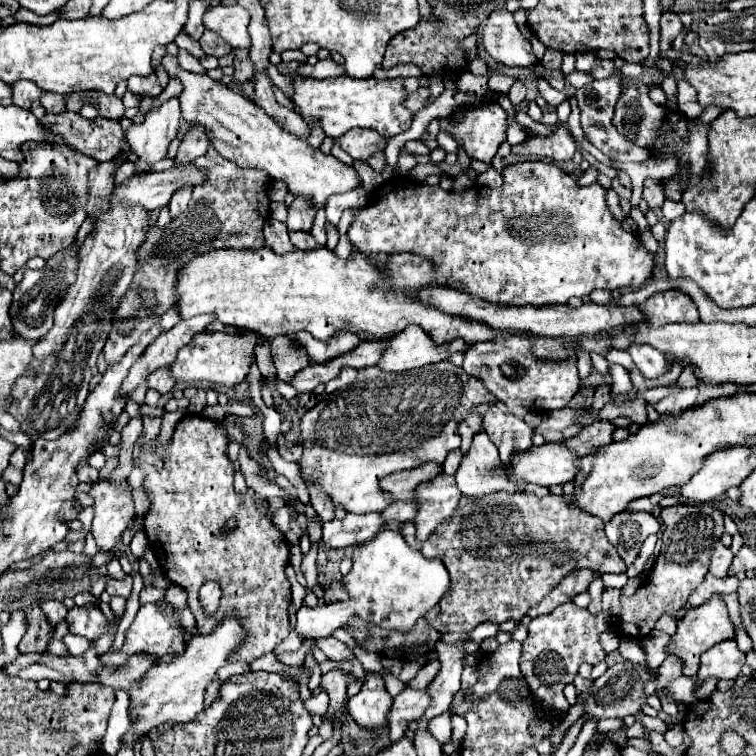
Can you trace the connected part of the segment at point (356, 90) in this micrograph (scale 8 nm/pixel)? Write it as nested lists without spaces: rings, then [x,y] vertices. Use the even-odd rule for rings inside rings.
[[[294,75],[294,95],[292,103],[298,109],[300,117],[312,125],[318,123],[324,135],[336,139],[354,127],[376,129],[384,137],[398,135],[406,131],[412,123],[412,113],[404,109],[406,91],[402,87],[402,79],[384,79],[378,81],[374,77],[368,79],[352,79],[348,75],[336,79],[312,79]]]

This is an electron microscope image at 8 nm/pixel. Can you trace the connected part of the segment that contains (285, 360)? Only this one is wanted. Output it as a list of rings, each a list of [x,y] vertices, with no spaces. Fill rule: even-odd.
[[[274,337],[270,341],[270,351],[276,365],[276,377],[286,383],[310,363],[304,347],[298,347],[292,337]]]

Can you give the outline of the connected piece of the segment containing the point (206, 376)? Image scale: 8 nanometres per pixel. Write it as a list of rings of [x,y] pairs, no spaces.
[[[198,333],[192,343],[188,343],[184,349],[180,349],[176,363],[172,363],[172,377],[176,383],[186,381],[210,381],[220,383],[226,387],[234,387],[240,383],[248,371],[250,365],[256,363],[254,349],[260,345],[260,337],[256,335],[242,335],[242,333]]]

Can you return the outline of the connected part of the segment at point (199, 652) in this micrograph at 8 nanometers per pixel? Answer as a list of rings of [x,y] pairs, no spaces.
[[[232,615],[224,619],[224,623],[214,629],[210,635],[198,635],[192,637],[186,645],[184,653],[176,657],[160,657],[156,663],[144,673],[144,679],[140,685],[128,689],[130,697],[130,709],[134,715],[134,721],[130,721],[128,731],[124,737],[120,737],[122,745],[134,747],[140,739],[144,739],[154,729],[184,725],[196,719],[196,715],[204,709],[204,691],[210,679],[216,675],[216,671],[228,663],[228,655],[244,637],[244,629],[238,621],[234,621]]]

